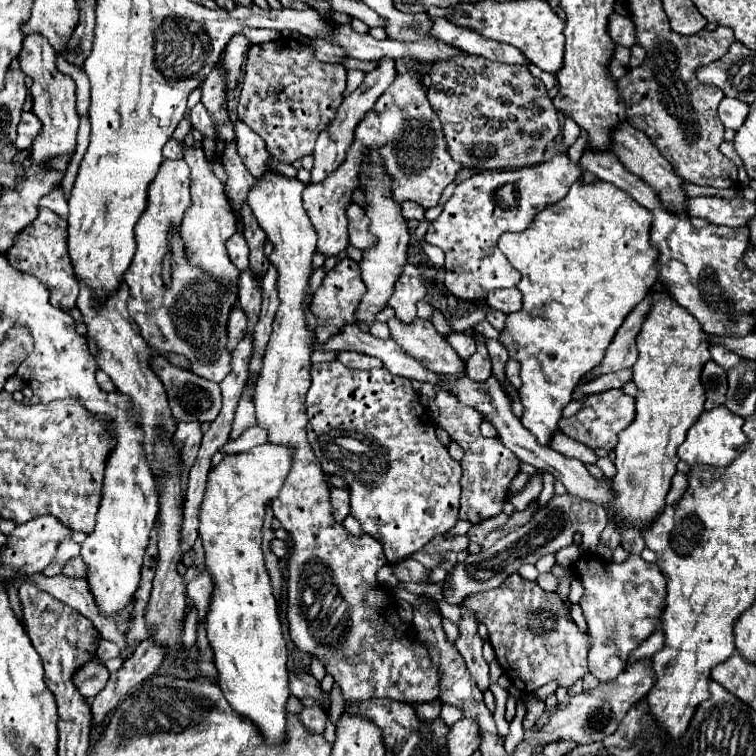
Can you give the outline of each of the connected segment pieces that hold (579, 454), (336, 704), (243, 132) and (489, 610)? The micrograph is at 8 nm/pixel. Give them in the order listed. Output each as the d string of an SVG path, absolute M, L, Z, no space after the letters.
M556 433L556 437L552 439L552 449L566 455L566 457L574 457L580 459L582 463L596 463L596 455L592 449L588 449L586 445L580 445L578 441L572 441L570 437L566 437L564 433Z
M332 687L332 707L330 707L330 711L328 711L328 717L330 717L330 721L336 725L338 723L338 719L340 719L340 715L342 715L342 709L344 709L344 697L340 697L342 695L342 691L340 691L340 687Z
M236 121L234 127L236 127L236 149L248 171L254 177L260 177L264 171L270 171L270 167L266 165L270 155L266 151L264 139L260 139L252 129L248 129L244 121Z
M512 573L500 587L468 597L462 607L470 609L476 621L488 627L496 661L522 693L532 693L550 681L570 689L588 673L590 635L588 631L580 631L570 619L570 607L556 591L542 591L536 581L526 581L518 573Z

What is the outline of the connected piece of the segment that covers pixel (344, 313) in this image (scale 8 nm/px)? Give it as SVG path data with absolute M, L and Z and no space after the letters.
M350 257L340 259L336 263L336 267L326 273L322 285L318 287L318 291L314 293L314 299L312 299L312 311L322 321L318 331L316 331L316 337L320 337L320 341L326 341L334 333L338 333L342 325L354 323L356 321L354 319L354 311L360 305L360 299L362 299L364 293L366 293L366 285L364 285L364 281L360 277L358 263L354 259L350 259Z

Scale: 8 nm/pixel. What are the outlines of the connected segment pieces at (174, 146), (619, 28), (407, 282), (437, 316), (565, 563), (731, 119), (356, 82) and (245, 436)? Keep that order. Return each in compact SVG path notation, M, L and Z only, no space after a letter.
M168 139L168 143L164 145L164 157L170 159L170 157L184 157L184 141L178 141L178 139Z
M612 13L608 19L608 33L614 43L620 43L624 47L632 47L636 43L636 31L630 17Z
M406 265L388 305L394 307L396 317L400 317L402 321L412 321L416 319L414 303L420 301L424 295L426 295L426 287L424 287L424 279L420 271L414 265Z
M434 309L434 313L432 313L432 325L440 331L440 335L444 335L444 337L448 337L450 333L454 333L454 329L450 327L450 323L448 323L448 319L444 317L444 313L440 311L440 309Z
M570 545L570 547L564 547L564 549L560 549L556 553L556 563L562 565L562 567L570 567L580 559L580 555L582 555L580 547L578 545Z
M724 97L720 107L718 107L718 117L722 121L722 125L726 129L740 129L740 125L744 123L746 115L748 115L750 107L748 103L740 101L740 99L730 99L730 97Z
M351 69L347 71L347 83L346 89L343 92L343 97L349 96L353 91L355 91L364 80L365 73L361 70Z
M250 427L242 433L242 437L238 441L226 443L220 451L224 451L224 453L242 453L242 451L248 451L248 449L264 443L264 441L266 441L266 435L258 427Z

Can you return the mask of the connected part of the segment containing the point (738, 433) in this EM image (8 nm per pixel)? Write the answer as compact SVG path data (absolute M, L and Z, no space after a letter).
M724 405L704 411L700 415L700 419L692 425L692 429L686 435L686 441L678 447L678 457L682 461L686 461L688 465L712 465L712 467L726 467L730 465L742 451L740 447L744 447L746 435L742 431L742 417L728 411Z

